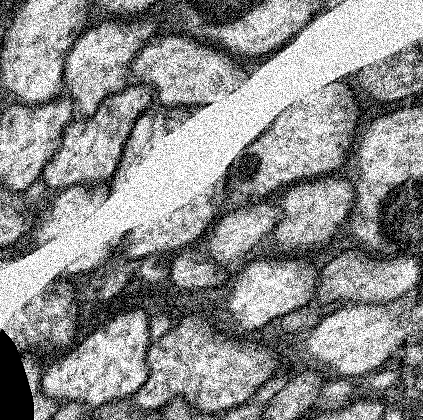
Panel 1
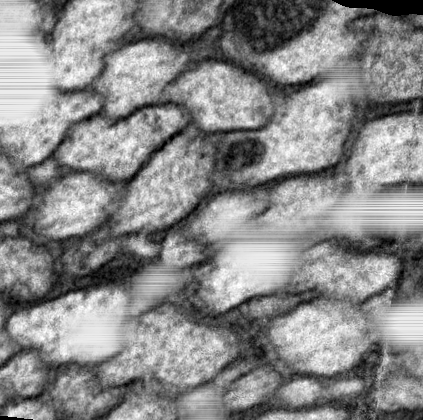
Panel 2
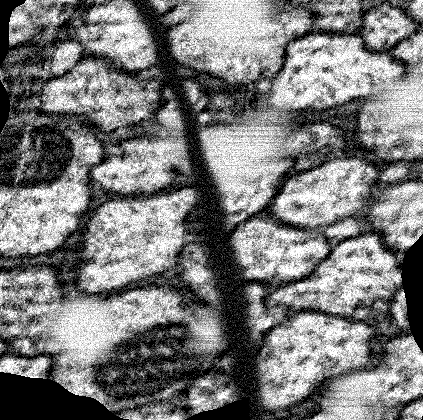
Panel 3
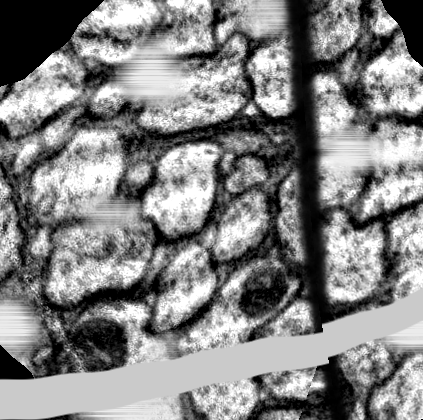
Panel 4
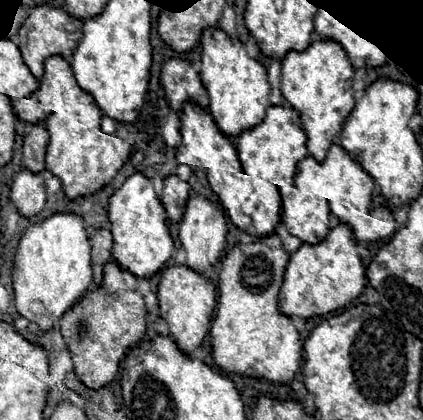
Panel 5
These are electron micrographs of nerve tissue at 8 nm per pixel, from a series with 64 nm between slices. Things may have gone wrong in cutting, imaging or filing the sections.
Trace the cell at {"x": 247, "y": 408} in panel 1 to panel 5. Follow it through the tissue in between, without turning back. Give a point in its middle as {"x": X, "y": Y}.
{"x": 34, "y": 148}

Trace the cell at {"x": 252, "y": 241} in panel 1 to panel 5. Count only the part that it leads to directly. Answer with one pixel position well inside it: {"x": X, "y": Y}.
{"x": 201, "y": 231}

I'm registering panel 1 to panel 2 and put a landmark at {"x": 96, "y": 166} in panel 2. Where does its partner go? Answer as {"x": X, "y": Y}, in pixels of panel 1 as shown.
{"x": 78, "y": 179}

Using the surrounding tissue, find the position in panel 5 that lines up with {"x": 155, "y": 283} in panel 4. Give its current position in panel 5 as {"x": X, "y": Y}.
{"x": 158, "y": 324}

